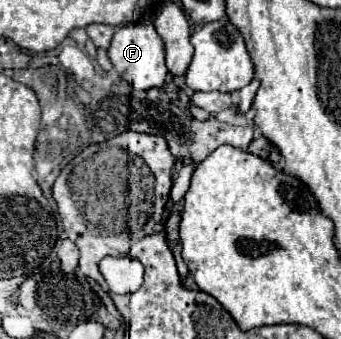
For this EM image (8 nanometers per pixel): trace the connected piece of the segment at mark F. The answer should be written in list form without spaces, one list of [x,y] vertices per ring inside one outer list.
[[[134,23],[134,25],[120,27],[114,33],[112,45],[108,49],[108,57],[114,65],[114,69],[120,73],[120,77],[124,81],[128,81],[138,91],[148,91],[148,89],[154,89],[154,87],[162,87],[164,81],[166,81],[166,75],[168,75],[166,47],[164,47],[164,41],[160,39],[160,35],[156,33],[154,25]]]

